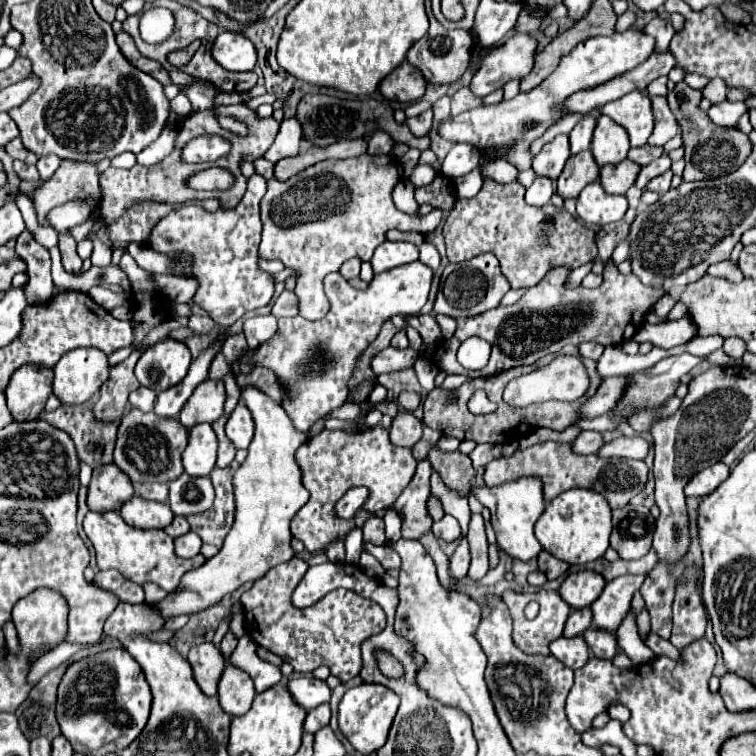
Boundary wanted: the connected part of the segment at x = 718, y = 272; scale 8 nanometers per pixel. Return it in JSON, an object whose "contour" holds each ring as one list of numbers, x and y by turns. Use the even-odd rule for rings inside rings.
{"contour":[[725,260,709,266,707,274,712,276,725,277,732,282,740,282,743,279,737,261]]}

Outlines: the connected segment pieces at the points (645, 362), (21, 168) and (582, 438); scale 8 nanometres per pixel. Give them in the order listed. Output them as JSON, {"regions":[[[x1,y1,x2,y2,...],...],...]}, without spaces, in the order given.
{"regions":[[[608,346,598,360,598,372,602,378,606,374,632,374,634,370,644,370,654,366,654,362,660,362,666,356,670,356,670,350,652,348,648,356,642,356,642,354,628,356,620,350,620,346]],[[14,160,14,172,16,172,18,178,22,178,22,180,36,180,36,182,40,180,36,166,28,166,28,164,20,162,20,160]],[[582,432,572,444,572,450,576,454,596,454,602,446,604,446,604,438,600,432]]]}

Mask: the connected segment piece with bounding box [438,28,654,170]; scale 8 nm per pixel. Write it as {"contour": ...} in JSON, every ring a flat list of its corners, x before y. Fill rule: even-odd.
{"contour":[[626,30,612,36,596,36,588,38,586,42,578,44,570,54,562,56,558,68,534,90,520,92,512,100,502,100,500,104,480,106,468,112,462,112,460,116,450,116,438,126,438,134,444,140,450,142,468,142,474,144,478,150,486,148,500,148,500,146,512,146,506,160,512,162,518,170,530,168,532,154,530,154,530,142,538,136,542,136,554,122,554,106,568,98,570,94,588,88,598,86,602,82,608,82,616,78,618,74,624,74,632,70,634,66,642,64,650,54,654,52,654,38,644,34,642,30]]}

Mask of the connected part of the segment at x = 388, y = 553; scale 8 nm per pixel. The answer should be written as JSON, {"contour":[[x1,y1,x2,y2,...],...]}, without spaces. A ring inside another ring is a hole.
{"contour":[[364,544,364,548,366,548,370,554,374,554,374,556,378,558,378,562,380,562,386,570,392,570,392,568,398,568,398,566,400,566,400,558,398,558,398,554,396,554,390,546,378,546,378,548,374,548,372,544]]}

